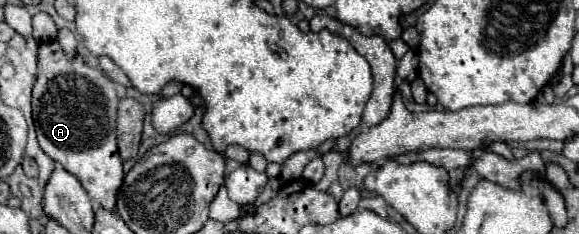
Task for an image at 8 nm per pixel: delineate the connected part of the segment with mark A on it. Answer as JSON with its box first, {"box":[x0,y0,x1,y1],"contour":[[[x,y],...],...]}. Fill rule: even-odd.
{"box":[33,42,125,212],"contour":[[[45,42],[39,48],[41,48],[41,58],[37,62],[37,82],[33,86],[33,120],[35,120],[37,140],[47,156],[51,156],[65,170],[77,176],[77,180],[87,190],[91,200],[101,204],[105,210],[113,212],[117,204],[117,192],[125,176],[123,162],[117,152],[117,134],[115,134],[115,118],[119,102],[115,84],[101,70],[87,66],[81,56],[69,60],[57,42]]]}

